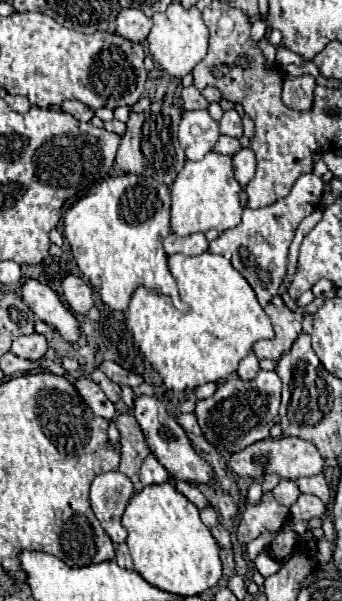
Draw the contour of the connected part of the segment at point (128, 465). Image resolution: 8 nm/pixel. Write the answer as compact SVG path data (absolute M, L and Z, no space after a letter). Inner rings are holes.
M119 414L113 418L113 422L119 428L121 434L121 464L119 464L119 472L127 474L133 484L135 484L135 492L141 492L143 484L139 482L139 466L141 462L151 454L147 444L145 444L145 436L135 420L133 414Z

